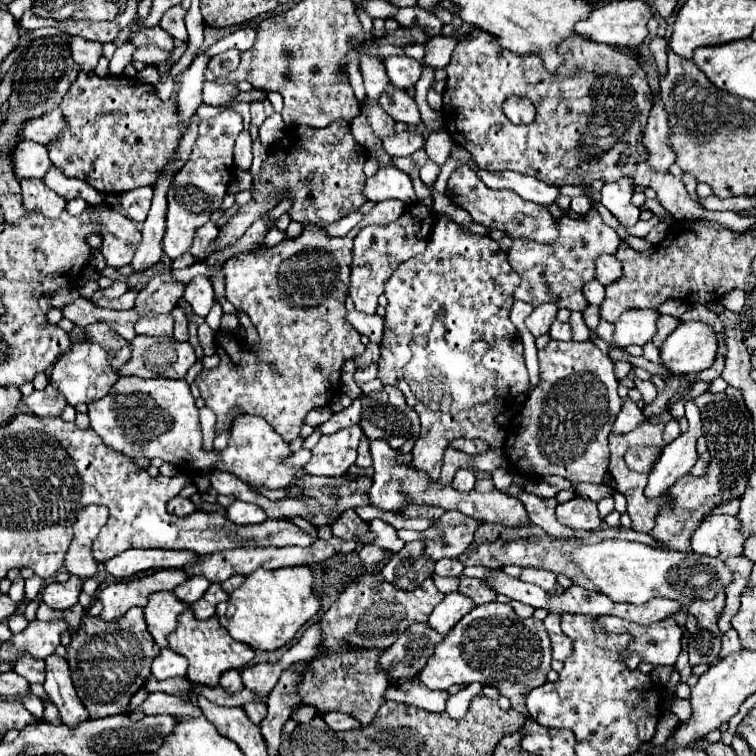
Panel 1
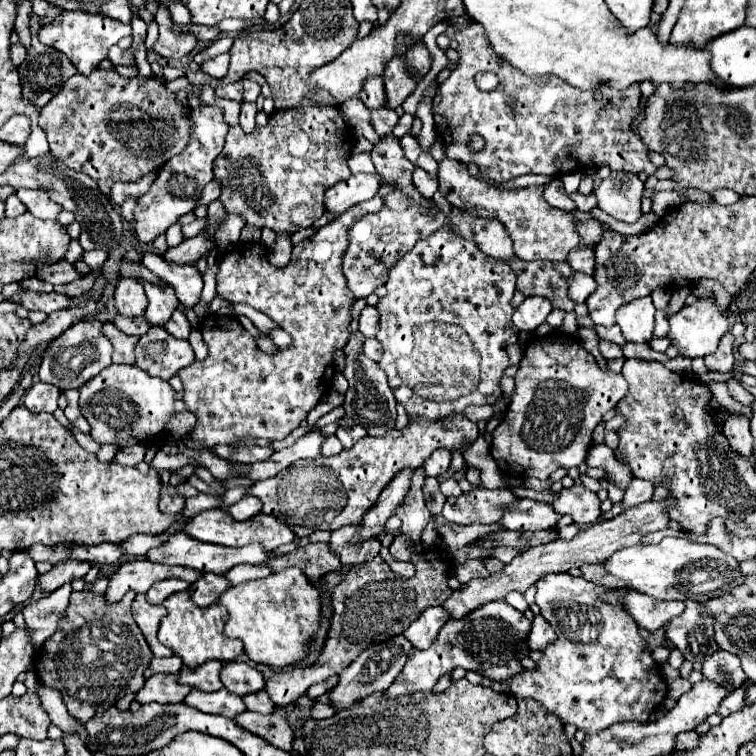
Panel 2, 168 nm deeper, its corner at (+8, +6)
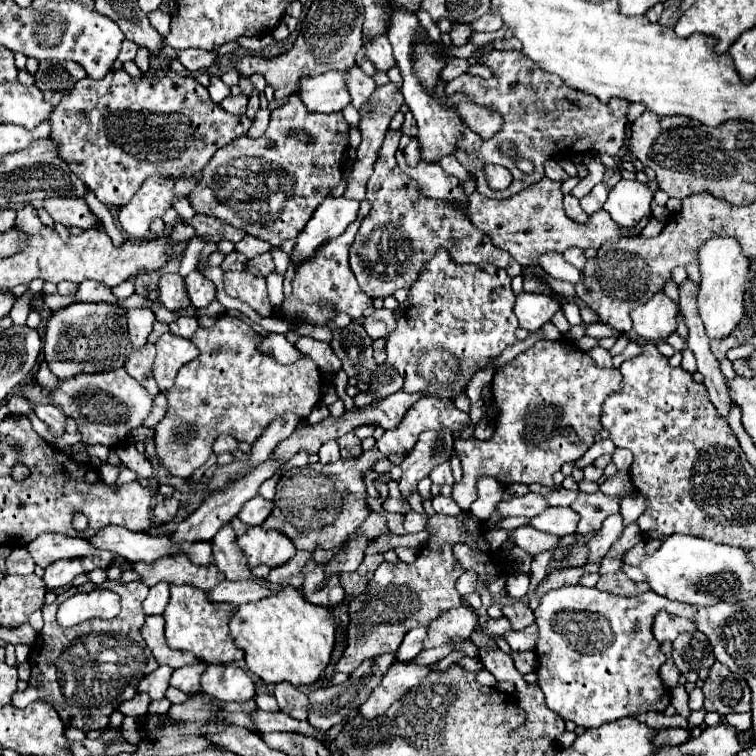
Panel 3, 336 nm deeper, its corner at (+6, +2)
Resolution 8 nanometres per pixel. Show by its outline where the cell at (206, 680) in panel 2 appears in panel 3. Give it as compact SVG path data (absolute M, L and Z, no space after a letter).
M187 665L187 667L179 667L173 671L169 685L177 687L183 693L199 693L201 685L201 673L205 671L205 665Z

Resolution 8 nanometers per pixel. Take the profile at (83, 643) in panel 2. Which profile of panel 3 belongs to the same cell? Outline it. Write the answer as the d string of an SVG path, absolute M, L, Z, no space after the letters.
M109 579L99 587L111 589L121 597L121 613L117 617L87 619L75 627L63 629L55 615L59 605L75 593L75 587L59 593L55 603L43 607L45 627L37 633L37 641L31 645L29 653L29 687L13 695L13 707L23 709L33 701L47 701L55 707L65 725L77 727L85 733L91 729L103 729L115 707L137 693L135 687L139 679L159 667L141 637L141 627L145 623L141 603L147 597L149 587L145 583L119 583Z

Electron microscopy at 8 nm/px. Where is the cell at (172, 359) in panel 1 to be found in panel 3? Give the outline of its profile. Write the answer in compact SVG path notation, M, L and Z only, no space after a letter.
M165 333L157 341L157 359L153 365L153 375L161 391L167 391L173 387L177 371L197 357L197 347L183 337Z

